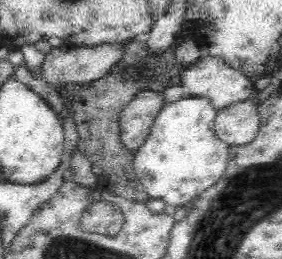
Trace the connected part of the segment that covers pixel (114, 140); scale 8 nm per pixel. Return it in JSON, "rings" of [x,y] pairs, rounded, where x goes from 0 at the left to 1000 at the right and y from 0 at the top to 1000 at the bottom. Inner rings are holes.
{"rings":[[[489,151],[479,174],[457,174],[443,228],[418,243],[379,297],[330,317],[330,336],[316,351],[294,351],[266,398],[266,452],[280,498],[277,579],[323,622],[326,637],[344,637],[372,656],[348,680],[348,722],[401,745],[404,753],[482,772],[489,784],[525,788],[532,764],[468,664],[472,591],[433,544],[426,514],[426,456],[436,417],[450,394],[479,367],[479,355],[507,340],[578,347],[599,301],[628,282],[642,286],[617,259],[613,181],[585,212],[557,228],[518,228],[518,193],[507,151]]]}

